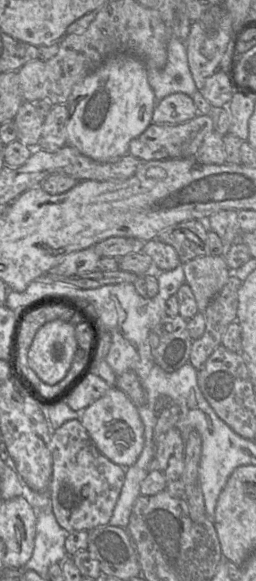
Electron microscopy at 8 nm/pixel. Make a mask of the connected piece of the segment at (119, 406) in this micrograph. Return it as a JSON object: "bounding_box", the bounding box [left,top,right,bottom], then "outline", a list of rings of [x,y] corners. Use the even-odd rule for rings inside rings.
{"bounding_box":[81,387,144,468],"outline":[[[111,387],[81,413],[81,424],[96,448],[110,461],[123,468],[132,466],[144,447],[144,425],[138,408],[119,388]]]}

